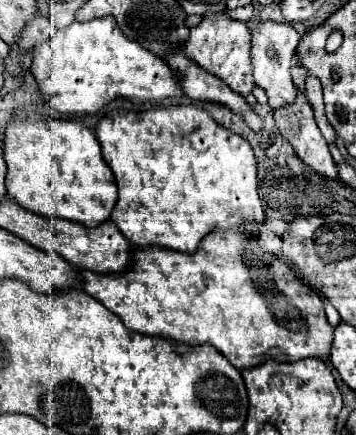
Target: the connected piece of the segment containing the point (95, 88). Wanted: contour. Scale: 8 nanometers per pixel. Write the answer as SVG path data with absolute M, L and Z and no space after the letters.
M112 16L90 22L72 22L66 28L58 28L54 36L32 48L30 70L46 100L62 116L94 114L118 96L132 102L182 96L178 78L162 58L148 52L142 44L136 44L136 40L128 40Z

